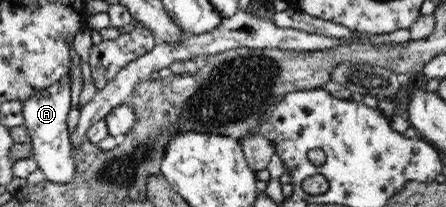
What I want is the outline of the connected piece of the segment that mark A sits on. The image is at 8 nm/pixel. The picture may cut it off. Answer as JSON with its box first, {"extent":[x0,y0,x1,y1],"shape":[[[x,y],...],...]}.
{"extent":[23,76,77,184],"shape":[[[63,76],[59,81],[46,89],[35,93],[33,97],[23,102],[25,126],[31,136],[33,148],[32,157],[37,161],[38,169],[45,174],[49,182],[66,184],[77,177],[77,166],[73,160],[70,144],[70,133],[67,130],[67,116],[71,109],[71,80]]]}

